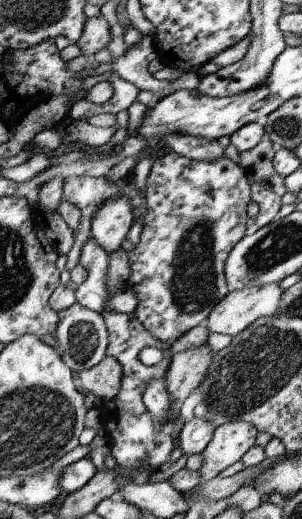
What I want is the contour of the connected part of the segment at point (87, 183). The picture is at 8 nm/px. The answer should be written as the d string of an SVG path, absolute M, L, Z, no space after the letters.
M131 173L128 177L125 177L115 184L106 184L104 182L104 177L90 177L90 176L67 176L63 178L63 185L62 185L62 194L65 199L68 199L74 207L77 208L79 212L79 226L80 234L75 232L73 234L73 241L72 248L67 253L67 260L65 263L65 270L72 270L74 266L76 266L76 262L79 262L79 252L80 249L83 247L84 243L87 243L88 237L91 236L90 234L90 223L92 217L95 215L95 210L98 208L104 201L108 199L115 199L122 195L129 200L129 205L131 206L131 211L133 214L133 218L141 217L146 210L146 203L144 199L144 194L140 194L137 189L135 189L132 185L132 177Z

